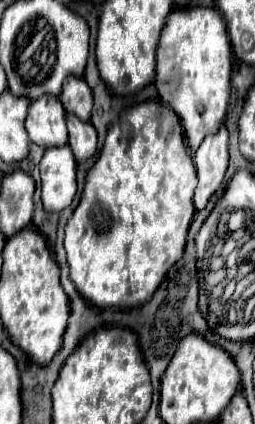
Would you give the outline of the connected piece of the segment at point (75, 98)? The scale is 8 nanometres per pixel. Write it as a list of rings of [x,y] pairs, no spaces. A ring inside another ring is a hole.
[[[69,77],[63,83],[63,93],[59,95],[63,107],[67,113],[77,115],[79,119],[89,121],[91,119],[91,109],[93,109],[93,95],[89,85],[79,79],[79,77]]]

